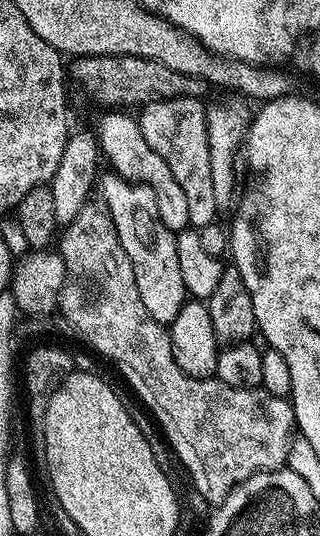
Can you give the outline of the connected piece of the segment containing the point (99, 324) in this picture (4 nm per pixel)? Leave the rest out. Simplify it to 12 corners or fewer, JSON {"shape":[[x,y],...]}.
{"shape":[[102,207],[62,229],[58,311],[218,506],[284,467],[290,399],[187,376]]}

